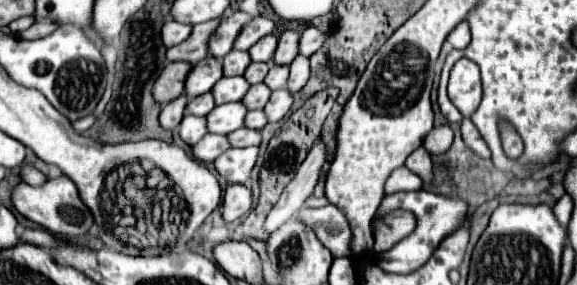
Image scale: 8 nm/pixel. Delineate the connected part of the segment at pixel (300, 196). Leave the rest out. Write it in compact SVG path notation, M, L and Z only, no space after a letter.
M319 139L313 145L307 159L303 161L303 165L299 167L291 185L287 185L287 189L283 191L283 197L277 201L275 209L271 209L271 213L265 221L265 229L269 233L273 233L279 225L289 221L303 207L305 199L313 193L313 189L319 181L319 175L321 175L325 161L327 161L327 145L323 139Z

